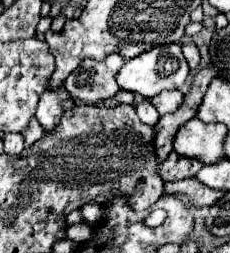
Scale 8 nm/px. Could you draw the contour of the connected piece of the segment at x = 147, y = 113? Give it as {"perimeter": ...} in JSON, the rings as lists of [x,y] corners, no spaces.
{"perimeter":[[[145,98],[137,104],[137,116],[139,116],[141,124],[145,124],[145,126],[155,126],[157,120],[159,120],[159,114],[157,114],[157,110],[153,110],[153,106],[147,106],[147,104],[149,104],[149,102],[145,102]]]}

